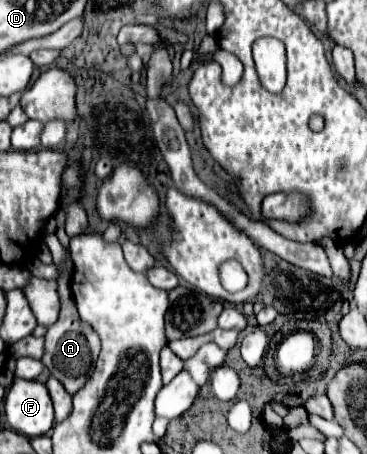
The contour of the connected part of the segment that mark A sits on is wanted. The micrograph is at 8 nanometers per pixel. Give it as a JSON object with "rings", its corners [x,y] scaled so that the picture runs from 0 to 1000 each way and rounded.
{"rings":[[[172,597],[161,610],[155,610],[155,645],[161,645],[161,667],[166,667],[166,685],[161,685],[161,703],[128,720],[128,733],[123,733],[123,778],[112,786],[117,804],[139,817],[144,830],[155,830],[177,857],[204,870],[226,848],[232,848],[232,835],[248,826],[253,817],[253,764],[259,773],[270,769],[270,738],[232,711],[215,703],[210,694],[210,676],[199,667],[199,654],[193,654],[193,641],[188,641],[188,601]]]}

